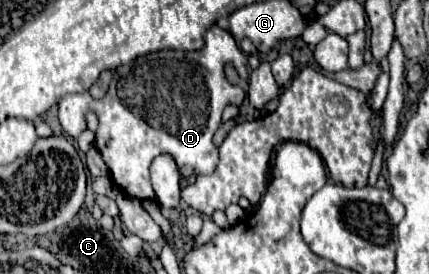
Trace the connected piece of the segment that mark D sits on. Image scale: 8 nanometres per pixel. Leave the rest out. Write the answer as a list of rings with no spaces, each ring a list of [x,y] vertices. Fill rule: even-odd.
[[[214,25],[206,33],[206,45],[200,51],[156,51],[118,67],[108,95],[100,101],[92,99],[88,91],[66,95],[58,103],[60,125],[76,139],[82,133],[82,117],[94,111],[98,115],[96,147],[108,165],[112,183],[128,197],[152,201],[148,167],[158,155],[172,156],[182,178],[214,173],[218,149],[213,137],[222,123],[222,111],[228,103],[242,105],[246,97],[242,87],[228,83],[224,75],[226,63],[234,63],[240,77],[248,77],[246,55],[228,31]],[[128,101],[134,103],[134,109],[128,107]]]

